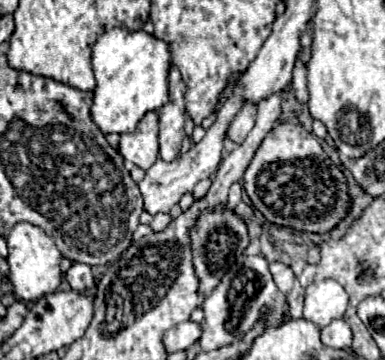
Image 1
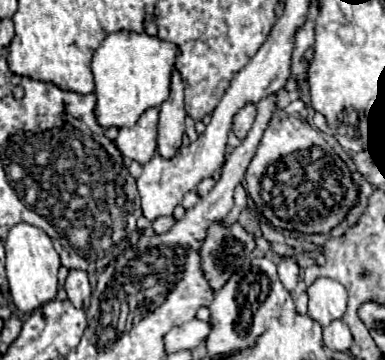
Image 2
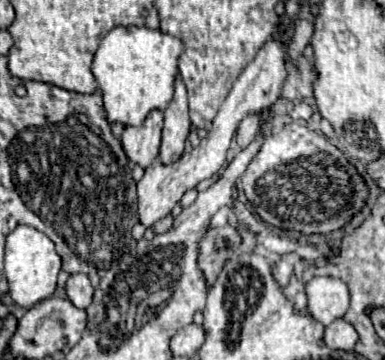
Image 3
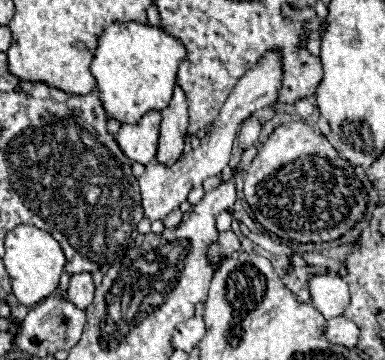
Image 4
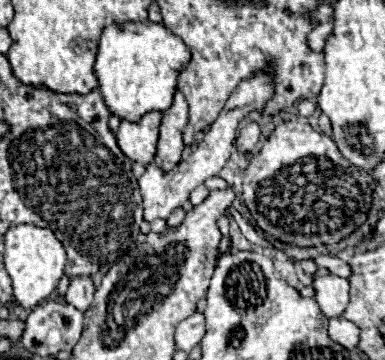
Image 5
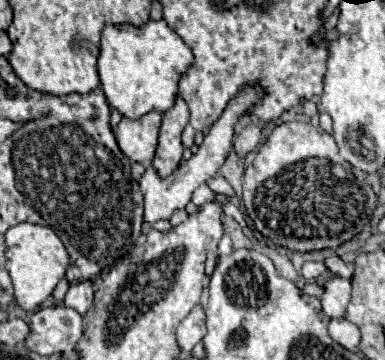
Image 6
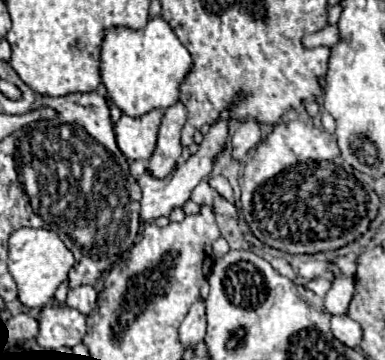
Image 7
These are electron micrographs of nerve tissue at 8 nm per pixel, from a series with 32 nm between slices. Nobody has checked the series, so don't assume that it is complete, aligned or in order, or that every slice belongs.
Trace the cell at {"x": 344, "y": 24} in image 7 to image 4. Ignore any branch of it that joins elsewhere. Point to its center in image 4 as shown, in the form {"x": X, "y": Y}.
{"x": 368, "y": 97}

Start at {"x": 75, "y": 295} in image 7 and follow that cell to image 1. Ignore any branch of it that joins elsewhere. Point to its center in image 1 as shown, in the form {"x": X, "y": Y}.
{"x": 80, "y": 278}

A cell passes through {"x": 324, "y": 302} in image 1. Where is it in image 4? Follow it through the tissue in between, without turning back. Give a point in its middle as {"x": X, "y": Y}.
{"x": 330, "y": 295}

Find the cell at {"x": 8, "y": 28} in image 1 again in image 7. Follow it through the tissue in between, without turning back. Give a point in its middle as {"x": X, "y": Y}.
{"x": 3, "y": 50}

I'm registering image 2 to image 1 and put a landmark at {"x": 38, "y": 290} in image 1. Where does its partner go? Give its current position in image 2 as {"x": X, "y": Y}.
{"x": 34, "y": 298}

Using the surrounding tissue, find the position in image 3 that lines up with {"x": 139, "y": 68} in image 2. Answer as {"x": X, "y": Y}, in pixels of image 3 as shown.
{"x": 140, "y": 66}

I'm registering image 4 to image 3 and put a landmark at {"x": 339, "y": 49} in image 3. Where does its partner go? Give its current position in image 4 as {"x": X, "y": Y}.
{"x": 343, "y": 44}

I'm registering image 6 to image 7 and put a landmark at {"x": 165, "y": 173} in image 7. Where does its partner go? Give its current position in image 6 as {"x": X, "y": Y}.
{"x": 167, "y": 176}

